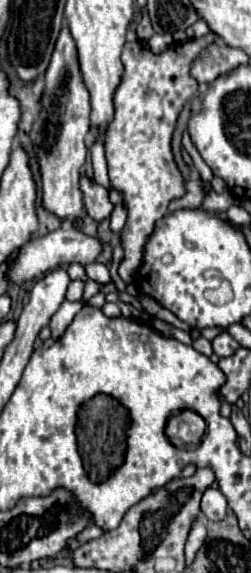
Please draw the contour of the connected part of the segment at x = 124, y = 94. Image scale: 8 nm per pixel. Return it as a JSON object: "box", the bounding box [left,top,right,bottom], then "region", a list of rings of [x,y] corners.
{"box":[105,33,217,283],"region":[[[209,33],[201,39],[189,39],[185,43],[175,43],[167,51],[155,55],[141,41],[125,43],[123,47],[123,77],[113,95],[115,115],[105,131],[105,157],[109,165],[111,187],[121,193],[123,203],[129,211],[127,225],[121,231],[123,259],[119,263],[119,277],[131,283],[141,257],[143,245],[151,235],[155,221],[167,213],[171,199],[185,193],[183,177],[173,163],[171,153],[171,133],[183,103],[197,91],[197,81],[189,75],[193,59],[203,53],[203,49],[215,41],[217,35]]]}

